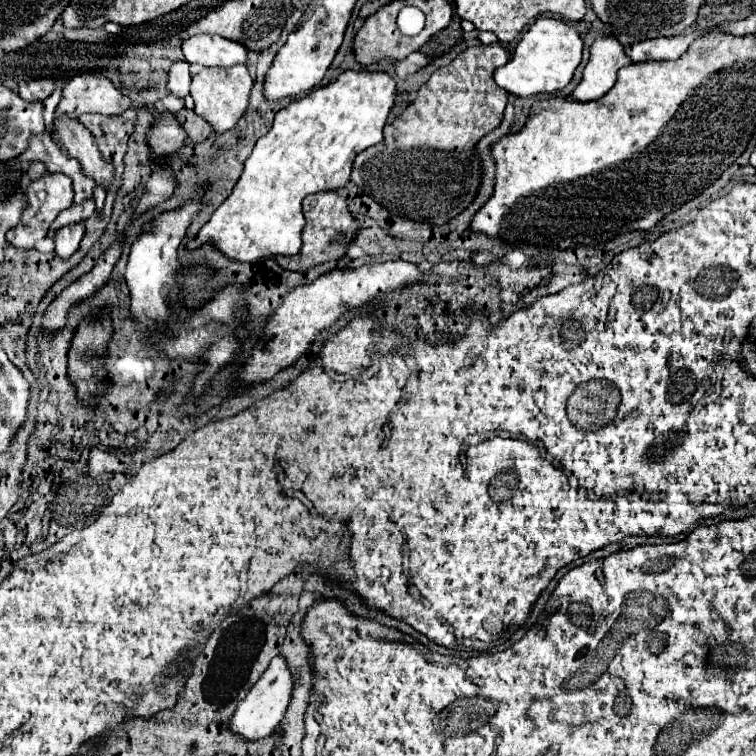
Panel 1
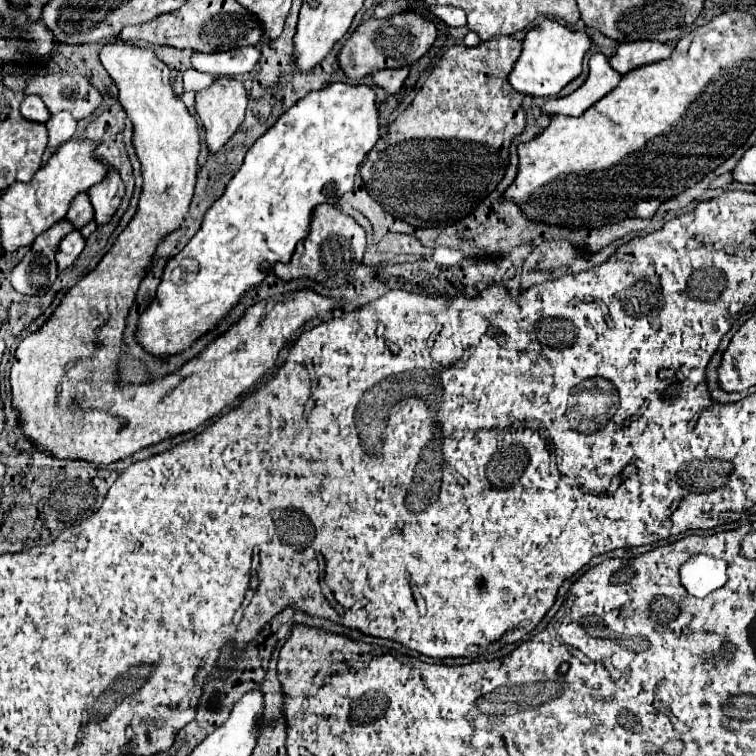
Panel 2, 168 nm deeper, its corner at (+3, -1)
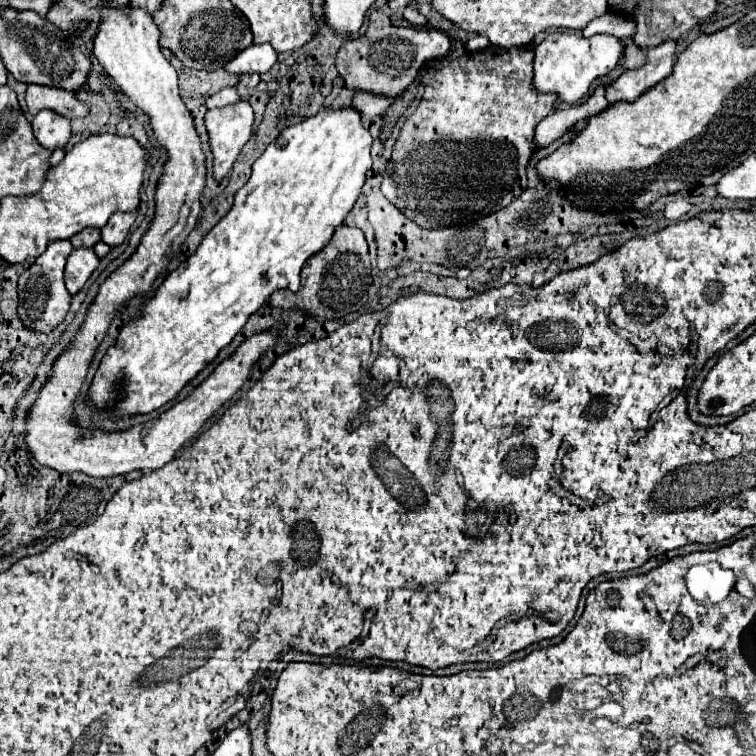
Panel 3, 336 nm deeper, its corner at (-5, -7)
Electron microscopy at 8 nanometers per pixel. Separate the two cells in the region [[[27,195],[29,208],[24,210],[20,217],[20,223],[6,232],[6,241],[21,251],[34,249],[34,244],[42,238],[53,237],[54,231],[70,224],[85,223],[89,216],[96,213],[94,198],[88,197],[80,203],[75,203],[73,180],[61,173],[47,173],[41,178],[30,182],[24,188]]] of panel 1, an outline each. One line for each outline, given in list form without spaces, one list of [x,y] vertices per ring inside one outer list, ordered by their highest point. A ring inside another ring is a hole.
[[[49,172],[41,176],[41,178],[30,182],[24,189],[29,208],[22,213],[20,223],[6,232],[6,241],[9,245],[14,246],[14,248],[21,251],[29,251],[34,249],[36,242],[47,237],[52,223],[54,220],[57,220],[58,214],[72,206],[72,203],[75,203],[75,193],[72,179],[61,173]]]
[[[88,197],[80,203],[72,203],[72,206],[66,208],[65,211],[60,212],[57,220],[54,220],[52,223],[47,236],[53,237],[54,231],[58,231],[58,229],[70,224],[85,223],[89,216],[96,213],[96,204],[94,204],[94,200],[93,197]]]

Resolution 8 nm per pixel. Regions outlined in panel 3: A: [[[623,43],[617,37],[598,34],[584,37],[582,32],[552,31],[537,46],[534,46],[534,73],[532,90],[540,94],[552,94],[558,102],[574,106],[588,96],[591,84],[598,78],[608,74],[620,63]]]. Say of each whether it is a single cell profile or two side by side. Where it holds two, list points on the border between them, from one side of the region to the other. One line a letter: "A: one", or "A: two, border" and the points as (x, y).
A: one

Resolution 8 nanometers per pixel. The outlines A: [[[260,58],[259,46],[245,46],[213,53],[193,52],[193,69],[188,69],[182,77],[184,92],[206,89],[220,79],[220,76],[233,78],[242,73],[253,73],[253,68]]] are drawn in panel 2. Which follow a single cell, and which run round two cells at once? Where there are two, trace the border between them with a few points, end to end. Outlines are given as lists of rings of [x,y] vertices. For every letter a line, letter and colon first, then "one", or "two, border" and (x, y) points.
A: two, border (193, 68), (206, 72), (219, 76)

